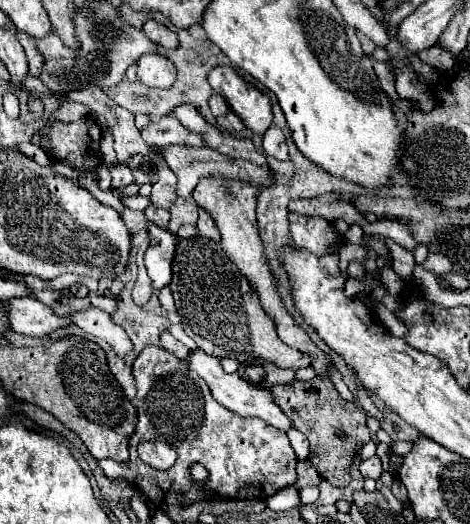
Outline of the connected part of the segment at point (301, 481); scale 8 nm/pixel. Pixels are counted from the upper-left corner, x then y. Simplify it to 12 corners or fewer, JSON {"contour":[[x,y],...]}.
{"contour":[[298,461],[296,487],[320,485],[322,475],[310,461]]}

